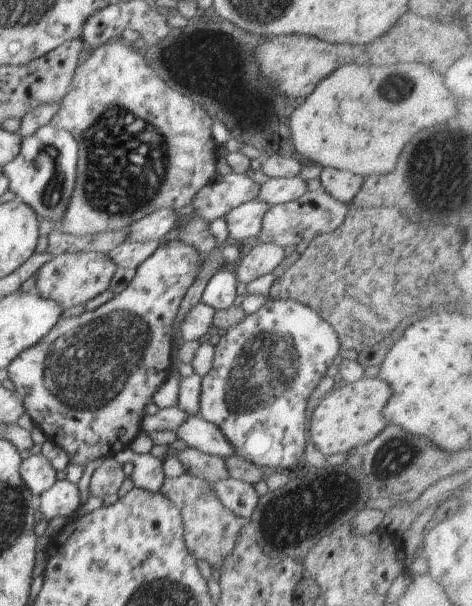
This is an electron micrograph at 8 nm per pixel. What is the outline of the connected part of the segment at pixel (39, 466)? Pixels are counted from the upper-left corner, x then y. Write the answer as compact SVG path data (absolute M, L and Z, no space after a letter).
M41 453L27 456L19 467L22 482L34 495L40 495L57 481L57 471Z

